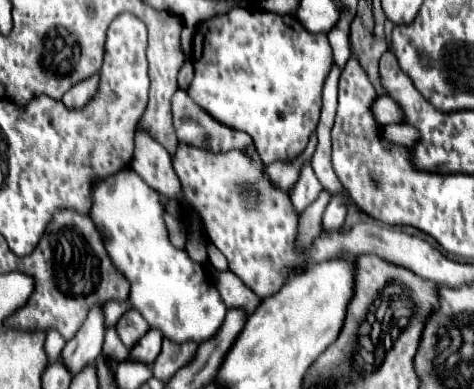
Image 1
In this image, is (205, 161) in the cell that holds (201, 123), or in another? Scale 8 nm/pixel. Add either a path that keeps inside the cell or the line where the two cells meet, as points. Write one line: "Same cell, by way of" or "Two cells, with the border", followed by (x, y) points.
Two cells, with the border (179, 142), (211, 152), (238, 150), (245, 152), (255, 164), (263, 166)

